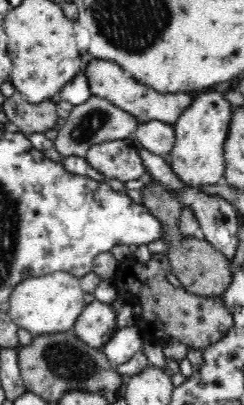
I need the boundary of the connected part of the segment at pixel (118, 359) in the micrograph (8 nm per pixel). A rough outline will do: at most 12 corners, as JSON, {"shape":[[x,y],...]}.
{"shape":[[137,326],[118,328],[101,349],[111,365],[128,363],[144,342]]}

